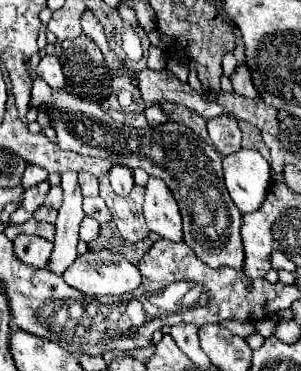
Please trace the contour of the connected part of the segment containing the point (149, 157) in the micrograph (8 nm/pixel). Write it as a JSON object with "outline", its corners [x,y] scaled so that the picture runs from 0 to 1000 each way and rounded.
{"outline":[[[130,205],[110,210],[96,286],[136,291],[163,307],[169,340],[189,361],[189,388],[209,404],[243,404],[282,420],[349,420],[375,442],[475,453],[495,474],[535,480],[595,550],[615,658],[701,722],[807,722],[807,658],[794,631],[807,588],[748,512],[734,415],[661,361],[575,323],[488,345],[395,334],[322,275],[282,270],[216,237],[176,243]]]}

